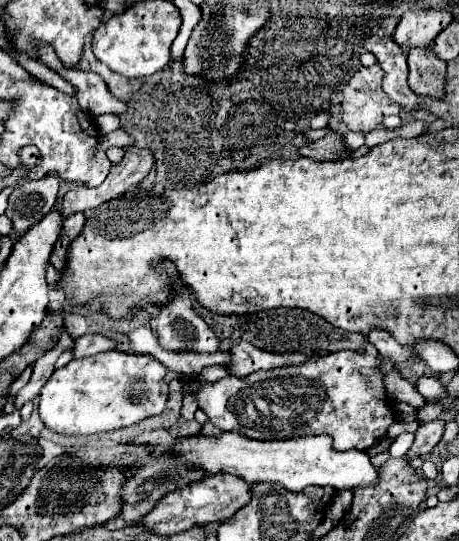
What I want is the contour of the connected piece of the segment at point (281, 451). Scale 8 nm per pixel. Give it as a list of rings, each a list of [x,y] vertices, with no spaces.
[[[222,433],[218,437],[194,435],[174,445],[174,453],[186,463],[204,469],[206,473],[230,473],[246,479],[248,483],[278,483],[284,489],[300,493],[304,487],[320,485],[342,489],[356,489],[364,485],[376,485],[378,467],[372,465],[366,451],[336,451],[332,449],[332,437],[298,437],[286,441],[256,441],[240,433]]]

